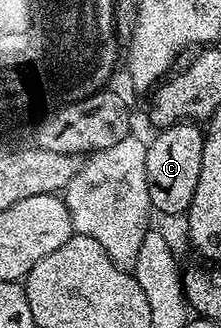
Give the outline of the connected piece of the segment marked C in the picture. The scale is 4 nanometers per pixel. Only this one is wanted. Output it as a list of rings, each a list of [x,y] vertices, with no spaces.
[[[184,121],[174,123],[171,127],[162,128],[155,140],[147,143],[148,151],[148,191],[151,206],[163,215],[182,216],[191,207],[193,193],[197,193],[197,177],[201,177],[201,153],[205,131],[198,122]]]

